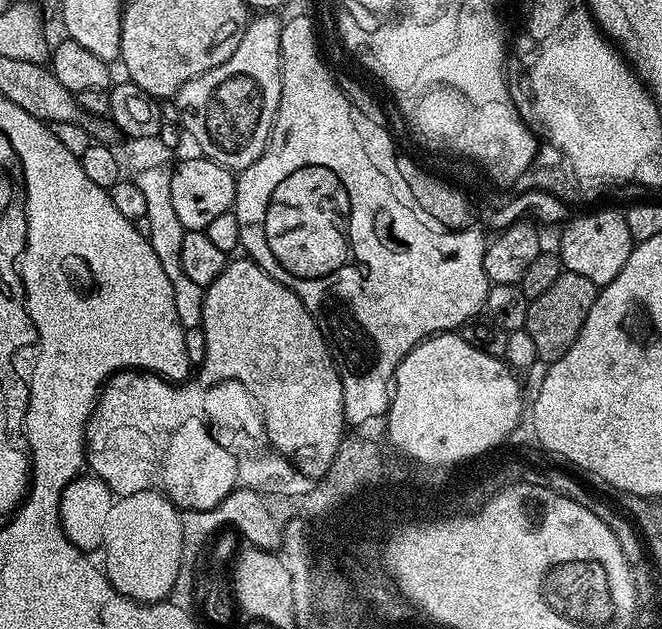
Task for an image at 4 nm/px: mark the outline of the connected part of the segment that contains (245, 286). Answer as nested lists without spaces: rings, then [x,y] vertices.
[[[232,258],[229,259],[228,264],[222,270],[222,274],[218,274],[218,278],[214,278],[214,282],[204,290],[204,305],[202,306],[200,327],[205,332],[206,354],[205,360],[198,366],[198,372],[200,372],[199,383],[204,388],[208,388],[227,380],[240,382],[242,386],[248,388],[249,394],[255,400],[260,412],[267,414],[272,438],[276,440],[276,444],[280,445],[280,448],[284,448],[285,451],[298,454],[301,468],[307,469],[308,472],[319,473],[321,469],[325,468],[325,465],[331,459],[332,452],[335,451],[335,446],[346,436],[346,431],[344,431],[346,421],[344,419],[344,407],[342,406],[342,382],[340,381],[340,370],[337,368],[333,353],[330,351],[329,341],[326,339],[325,333],[322,331],[315,315],[309,312],[308,307],[289,288],[282,286],[282,282],[278,282],[270,274],[266,274],[266,270],[262,270],[252,260],[247,258],[236,260],[236,258]]]

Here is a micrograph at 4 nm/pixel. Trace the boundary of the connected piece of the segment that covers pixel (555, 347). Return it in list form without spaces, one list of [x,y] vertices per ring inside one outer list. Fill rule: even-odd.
[[[561,271],[561,276],[549,288],[533,295],[528,302],[528,313],[523,331],[528,332],[528,340],[536,347],[536,356],[544,360],[545,365],[552,364],[574,346],[578,334],[582,334],[582,326],[586,326],[586,317],[590,314],[590,306],[594,306],[598,286],[590,282],[590,278],[582,278],[582,274]]]

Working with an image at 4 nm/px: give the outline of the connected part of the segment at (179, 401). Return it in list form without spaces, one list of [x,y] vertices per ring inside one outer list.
[[[143,370],[117,372],[101,388],[92,416],[88,419],[86,464],[91,475],[101,479],[117,497],[148,491],[148,484],[152,484],[152,476],[156,476],[156,468],[160,468],[160,448],[164,448],[168,432],[173,433],[182,426],[182,422],[197,415],[196,406],[203,392],[204,388],[196,382],[169,382],[162,376]]]

